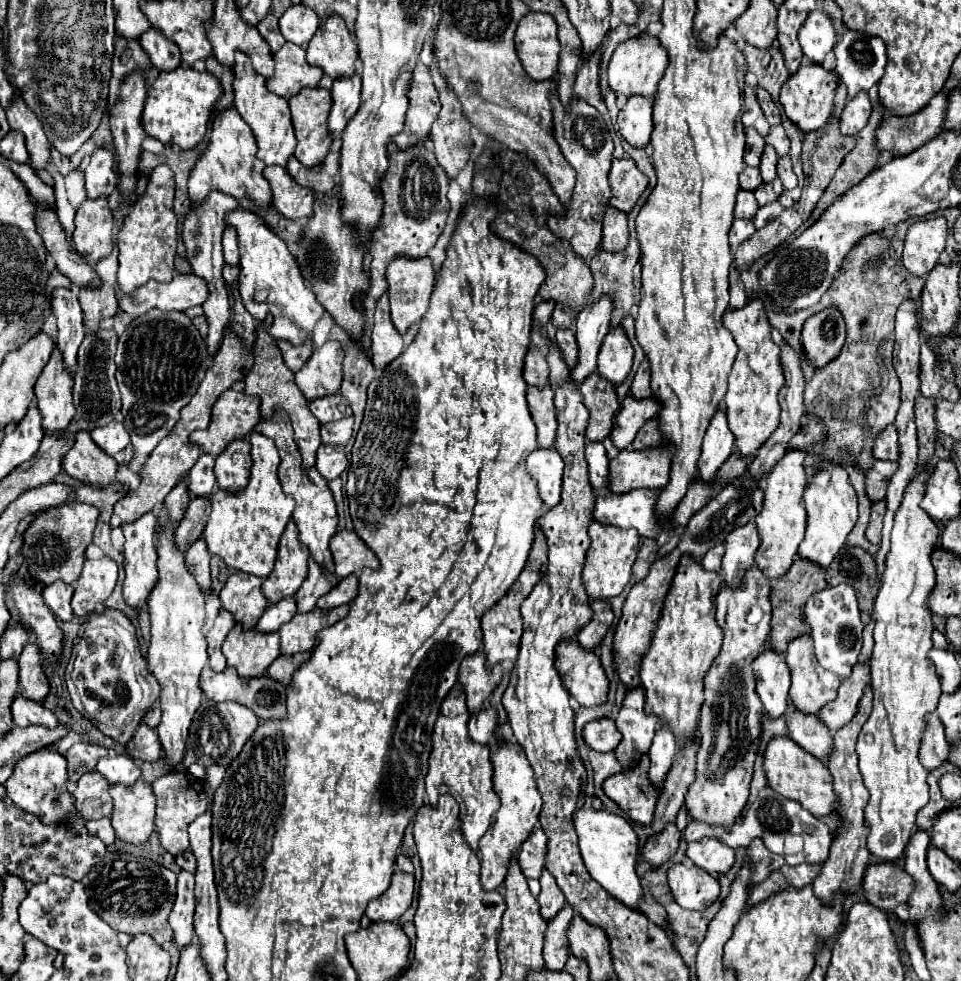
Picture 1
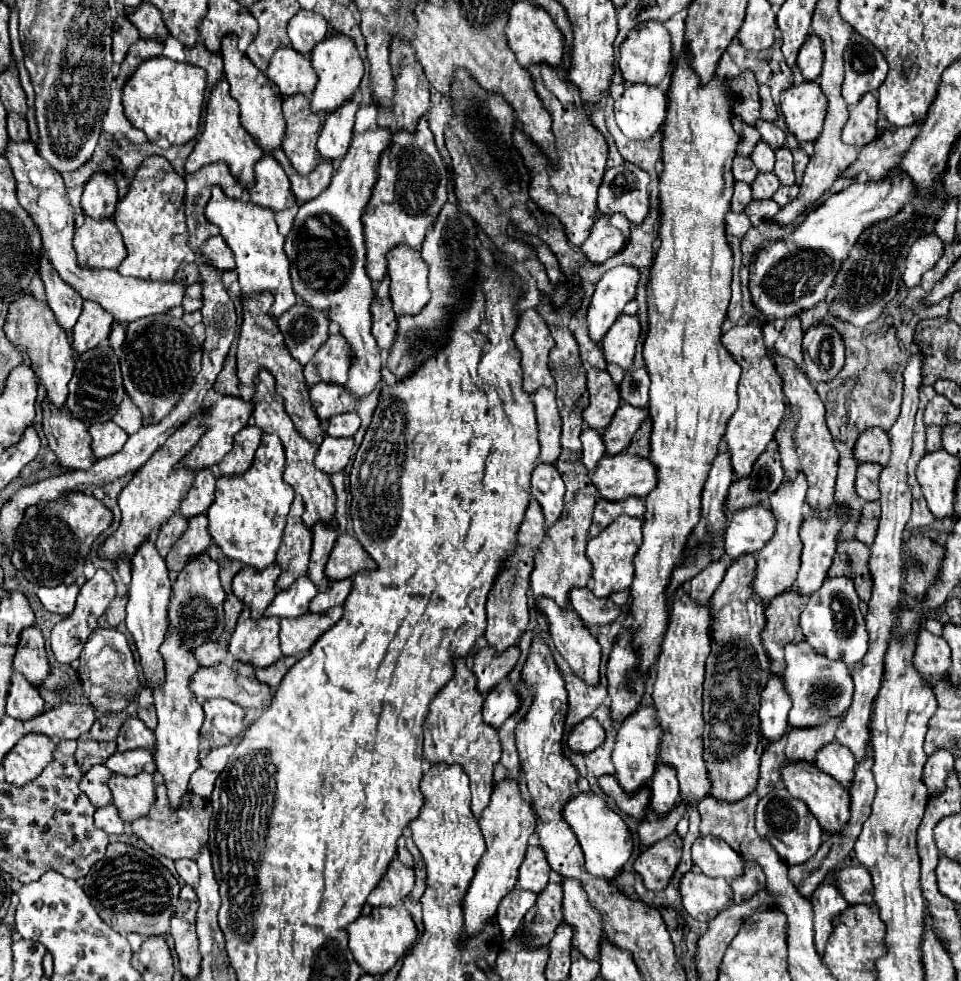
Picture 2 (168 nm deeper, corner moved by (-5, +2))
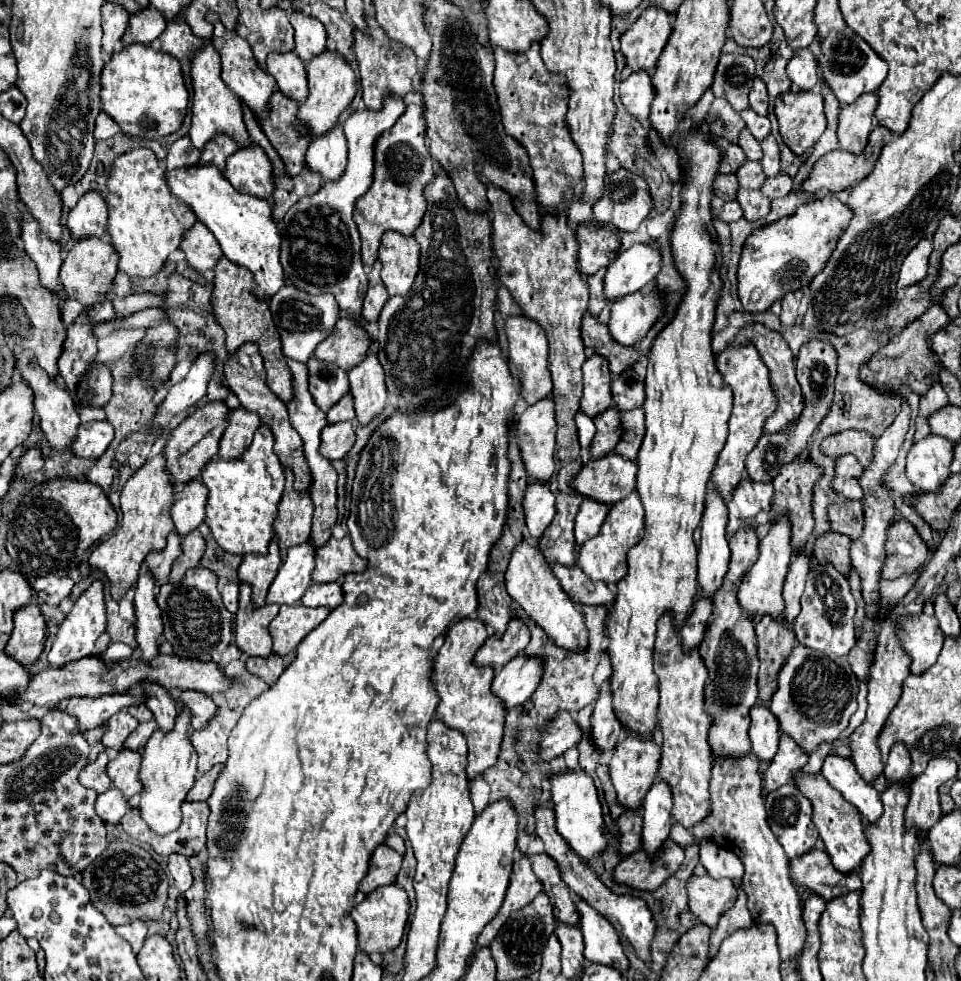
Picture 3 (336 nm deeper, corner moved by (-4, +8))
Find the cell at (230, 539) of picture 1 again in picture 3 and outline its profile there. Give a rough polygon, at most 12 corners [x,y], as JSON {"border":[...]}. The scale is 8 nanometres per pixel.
{"border":[[267,425],[211,461],[205,523],[229,553],[265,555],[285,489]]}

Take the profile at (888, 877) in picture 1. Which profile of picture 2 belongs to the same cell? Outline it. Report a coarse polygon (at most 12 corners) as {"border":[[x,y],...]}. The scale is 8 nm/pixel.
{"border":[[840,867],[834,883],[848,905],[872,905],[866,867]]}

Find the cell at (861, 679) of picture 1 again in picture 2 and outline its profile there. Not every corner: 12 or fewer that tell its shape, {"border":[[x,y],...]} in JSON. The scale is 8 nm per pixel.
{"border":[[842,719],[822,727],[792,729],[786,759],[816,761],[818,749],[834,741]]}

